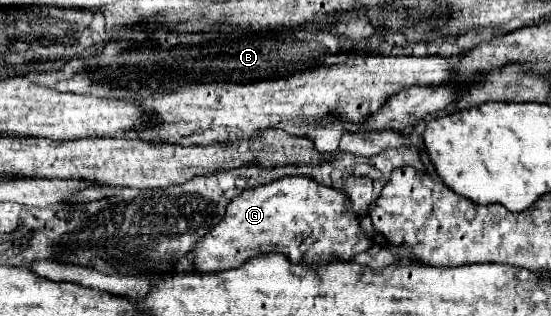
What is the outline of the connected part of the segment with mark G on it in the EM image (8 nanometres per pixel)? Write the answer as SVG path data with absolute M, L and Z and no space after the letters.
M297 175L281 177L269 185L259 185L257 189L237 195L229 203L225 219L193 249L193 265L207 273L223 271L241 267L249 257L263 253L283 253L291 263L305 261L309 265L321 265L335 257L349 261L357 253L367 251L371 243L373 235L361 229L359 217L345 191Z

